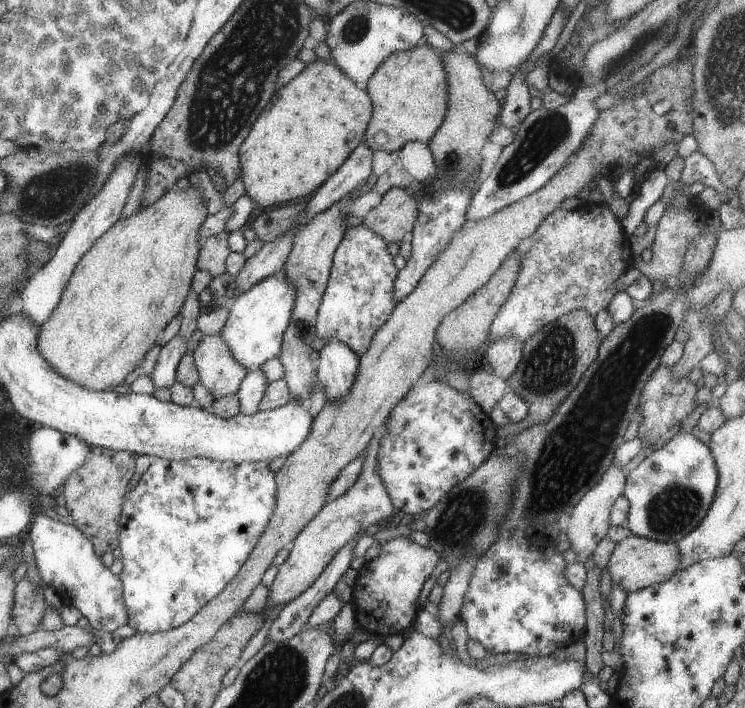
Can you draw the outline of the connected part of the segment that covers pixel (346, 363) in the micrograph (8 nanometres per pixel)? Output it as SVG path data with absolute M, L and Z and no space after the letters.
M326 340L316 360L317 380L328 401L344 398L353 387L359 369L359 356L346 344Z

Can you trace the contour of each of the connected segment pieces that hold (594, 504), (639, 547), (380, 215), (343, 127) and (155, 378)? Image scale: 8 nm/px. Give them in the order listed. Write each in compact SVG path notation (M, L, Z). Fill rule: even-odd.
M610 465L600 482L595 484L571 510L570 524L566 536L570 548L576 552L576 563L584 565L586 560L593 556L596 546L607 536L606 532L610 525L609 514L616 499L623 494L626 481L627 476L622 472L622 469Z
M631 534L615 544L615 549L606 567L610 574L612 587L620 586L624 592L633 593L641 591L644 587L667 581L677 572L678 565L677 543L665 543Z
M392 187L380 204L363 219L362 224L378 233L387 243L400 242L412 234L418 216L418 203L411 189Z
M319 58L308 63L298 76L274 92L274 96L254 122L250 134L241 144L239 159L246 194L258 206L266 208L290 202L294 198L304 198L318 190L340 168L351 150L364 142L372 113L370 95L360 89L338 65Z
M175 335L167 344L161 346L157 364L150 375L155 388L170 388L176 380L176 369L182 355L192 348L184 337Z

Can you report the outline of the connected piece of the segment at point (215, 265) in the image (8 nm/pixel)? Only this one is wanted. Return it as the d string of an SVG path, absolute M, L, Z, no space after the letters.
M226 230L201 241L196 266L210 272L213 277L226 272L226 258L230 254L229 234Z

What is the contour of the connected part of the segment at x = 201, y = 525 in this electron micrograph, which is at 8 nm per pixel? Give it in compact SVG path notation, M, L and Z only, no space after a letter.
M194 457L185 461L171 461L154 458L153 463L143 472L139 482L132 489L126 491L123 500L122 512L119 518L119 548L122 554L123 569L119 574L123 584L123 600L127 606L127 624L138 633L159 633L178 628L203 604L212 600L222 589L238 574L248 555L258 544L260 536L266 530L266 525L275 511L277 484L275 472L268 467L268 461L254 461L235 463L230 461L217 461L206 457Z

